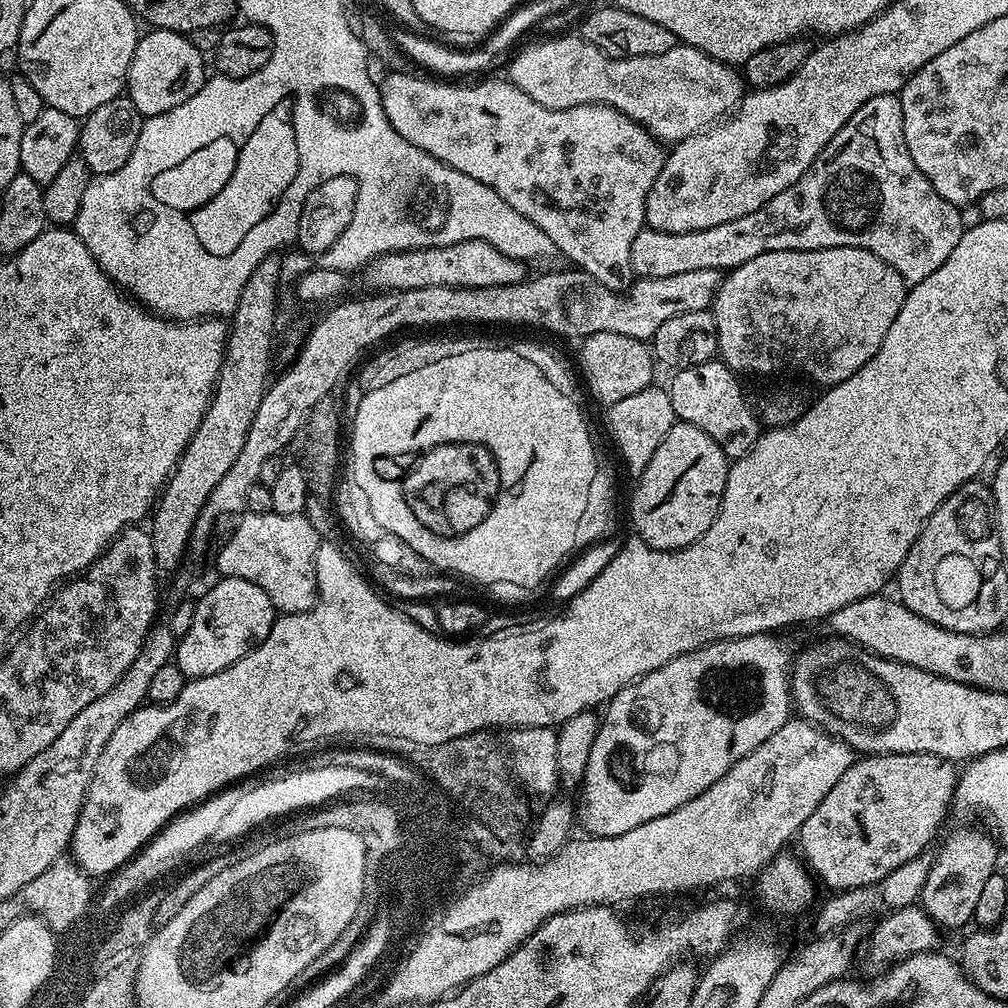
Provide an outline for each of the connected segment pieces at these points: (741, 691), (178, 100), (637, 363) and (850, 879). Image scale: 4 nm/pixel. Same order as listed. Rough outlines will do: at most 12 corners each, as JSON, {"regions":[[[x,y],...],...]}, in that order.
{"regions":[[[776,634],[716,640],[608,701],[588,836],[686,806],[793,711]],[[185,33],[136,41],[126,95],[145,118],[202,90],[206,56]],[[626,334],[579,341],[601,406],[653,387],[651,347]],[[852,763],[800,827],[828,890],[876,884],[929,851],[957,765]]]}

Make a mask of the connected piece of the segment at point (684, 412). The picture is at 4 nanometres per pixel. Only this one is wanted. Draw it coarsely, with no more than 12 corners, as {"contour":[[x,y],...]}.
{"contour":[[717,358],[675,373],[677,421],[729,461],[758,442],[737,373]]}

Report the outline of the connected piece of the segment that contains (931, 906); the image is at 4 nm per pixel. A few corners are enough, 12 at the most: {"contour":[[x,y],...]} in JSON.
{"contour":[[960,828],[935,853],[918,904],[941,929],[972,920],[998,844]]}

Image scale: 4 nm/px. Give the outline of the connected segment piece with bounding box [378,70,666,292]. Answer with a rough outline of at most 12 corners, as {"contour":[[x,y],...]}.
{"contour":[[389,71],[390,126],[626,292],[665,145],[605,104]]}

